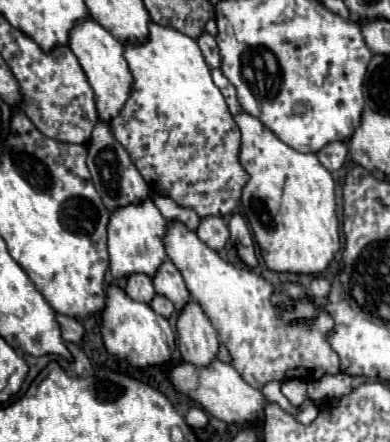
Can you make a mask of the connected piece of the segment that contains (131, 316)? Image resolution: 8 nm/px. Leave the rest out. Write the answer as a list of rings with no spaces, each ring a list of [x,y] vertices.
[[[111,286],[107,288],[107,304],[103,310],[103,322],[101,322],[101,334],[103,342],[109,354],[127,360],[131,366],[143,370],[143,368],[159,368],[163,364],[169,364],[173,360],[175,352],[175,330],[171,328],[169,320],[161,318],[159,314],[153,314],[151,306],[133,302],[121,288]]]

